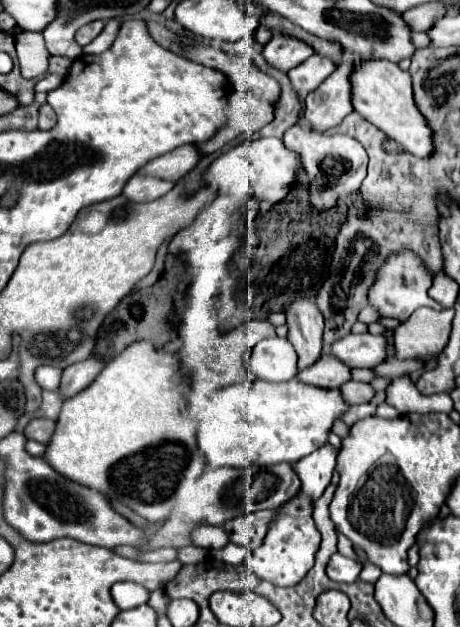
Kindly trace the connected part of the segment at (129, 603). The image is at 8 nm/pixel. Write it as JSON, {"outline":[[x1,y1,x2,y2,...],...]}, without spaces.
{"outline":[[118,582,112,587,112,599,118,609,130,609,142,603,148,603,150,593,142,585,134,585,134,582]]}

